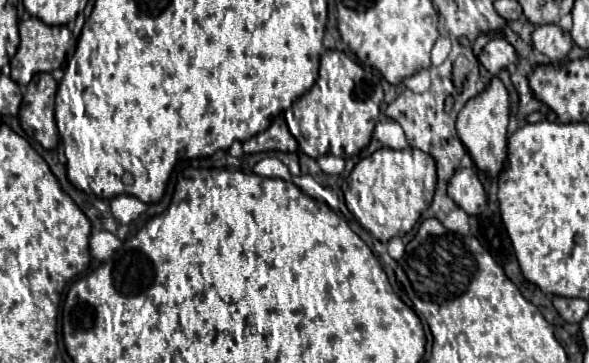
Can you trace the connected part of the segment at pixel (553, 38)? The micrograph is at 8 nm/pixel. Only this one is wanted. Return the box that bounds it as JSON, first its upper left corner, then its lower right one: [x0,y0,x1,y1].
[532,25,572,61]

